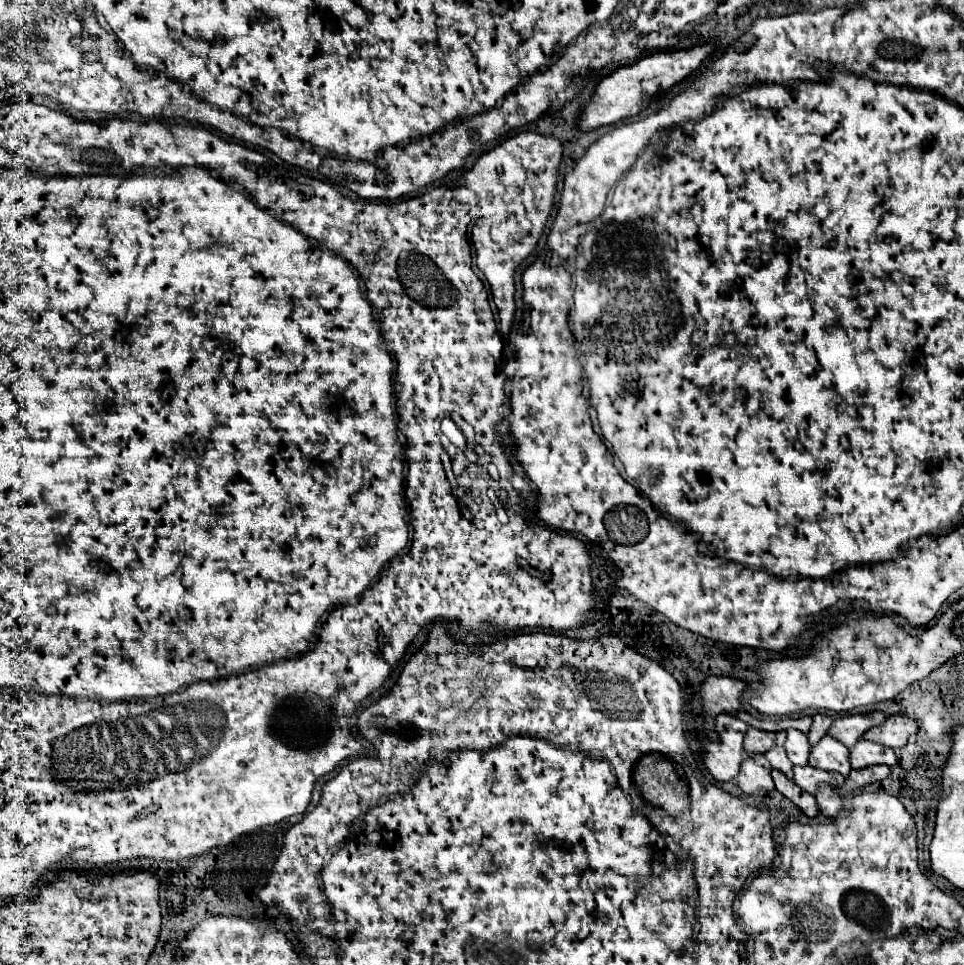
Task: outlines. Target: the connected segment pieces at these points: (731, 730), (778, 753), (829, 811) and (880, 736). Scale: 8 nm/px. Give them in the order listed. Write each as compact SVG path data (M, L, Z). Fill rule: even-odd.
M720 715L716 717L716 731L720 735L720 743L710 743L704 749L704 763L710 775L724 783L732 781L738 775L738 769L742 765L744 753L744 737L748 731L748 725L732 715Z
M774 747L774 749L770 749L770 751L766 753L766 759L772 763L774 769L778 769L778 771L782 771L786 777L790 777L790 773L792 773L792 763L790 763L784 747Z
M822 785L816 793L816 801L818 801L818 807L822 809L822 815L826 817L838 817L838 813L842 811L842 797L840 793L830 787L830 785Z
M890 715L876 729L868 729L864 733L864 739L896 749L896 747L904 747L908 743L908 737L914 735L916 731L918 731L918 725L914 719L906 715Z

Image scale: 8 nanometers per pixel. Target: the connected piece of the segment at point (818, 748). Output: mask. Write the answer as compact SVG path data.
M830 735L822 737L822 741L812 747L810 767L836 771L836 773L842 773L844 777L852 771L850 761L848 761L848 749Z

